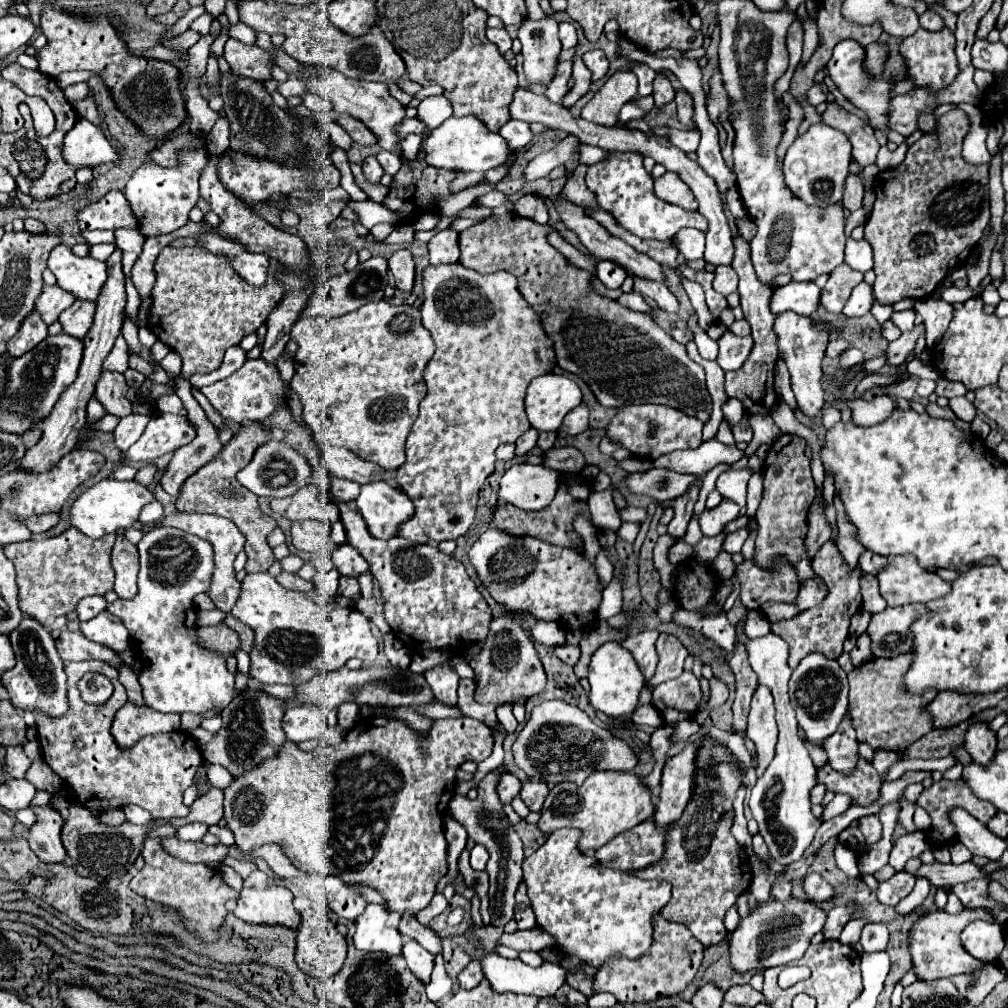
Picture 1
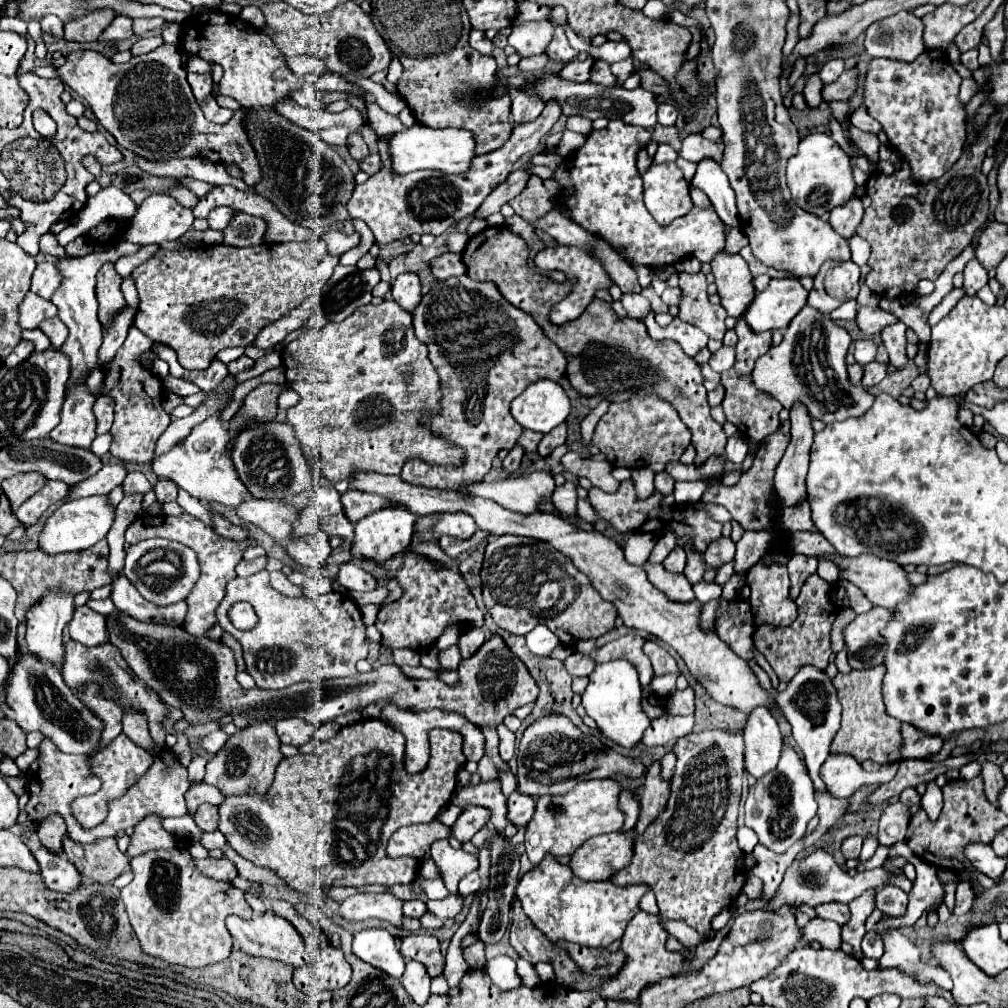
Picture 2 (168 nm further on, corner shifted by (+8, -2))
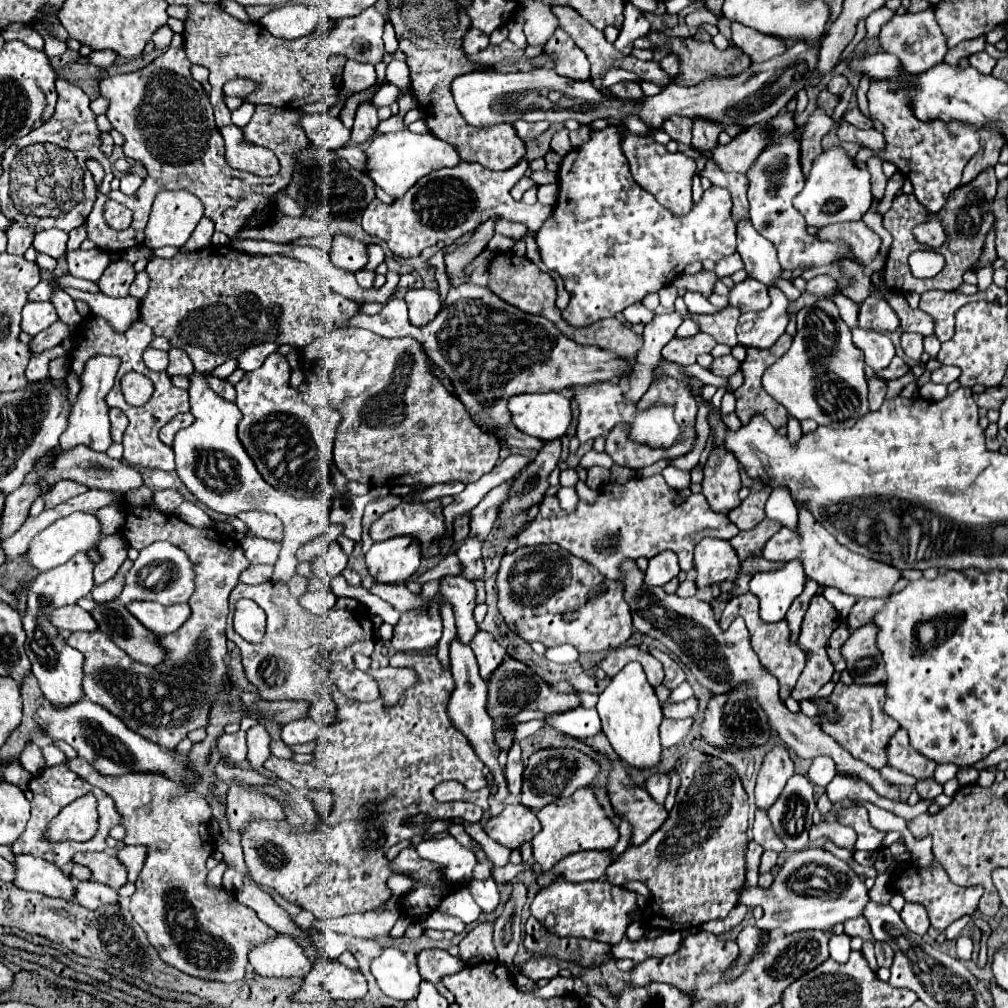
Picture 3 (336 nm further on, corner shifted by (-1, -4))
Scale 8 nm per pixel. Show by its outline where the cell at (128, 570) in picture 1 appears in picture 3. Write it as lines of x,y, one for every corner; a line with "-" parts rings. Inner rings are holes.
133,602
127,608
145,628
159,636
175,632
191,614
191,608
187,604
163,606
155,602

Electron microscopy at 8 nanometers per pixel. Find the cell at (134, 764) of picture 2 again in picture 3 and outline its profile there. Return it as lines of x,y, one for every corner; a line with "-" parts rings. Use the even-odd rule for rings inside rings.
83,758
67,760
67,766
69,770
75,770
79,778
85,778
89,784
101,788
113,798
113,802
117,804
117,814
121,816
121,826
125,828
123,844
147,848
145,866
135,884
137,890
129,900
129,912
133,914
133,920
145,930
149,942
155,946
161,960
185,974
203,980
217,980
225,984
243,980
249,962
249,950
261,942
267,942
269,938
275,938
277,932
265,926
257,918
257,914
253,914
253,910
241,906
233,896
229,896
227,890
215,892
205,886
205,862
213,854
213,840
209,834
211,806
207,804
207,800
199,792
183,792
179,784
173,784
161,774
125,774
119,778
101,776

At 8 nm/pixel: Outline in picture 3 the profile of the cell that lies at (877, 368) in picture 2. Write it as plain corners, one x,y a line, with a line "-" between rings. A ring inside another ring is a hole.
873,376
869,378
869,410
879,410
879,406
885,400
885,392
887,392
887,382

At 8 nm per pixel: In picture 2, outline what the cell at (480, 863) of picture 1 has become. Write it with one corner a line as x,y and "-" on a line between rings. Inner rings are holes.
470,872
468,876
464,876
464,880
460,880
458,884
458,894
460,896
470,896
480,888
480,878
478,872

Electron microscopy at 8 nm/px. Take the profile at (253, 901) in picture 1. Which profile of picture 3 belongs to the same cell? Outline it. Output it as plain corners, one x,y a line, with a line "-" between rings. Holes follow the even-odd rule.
277,934
273,940
259,944
249,954
251,968
269,978
303,978
313,968
313,962
303,954
297,940

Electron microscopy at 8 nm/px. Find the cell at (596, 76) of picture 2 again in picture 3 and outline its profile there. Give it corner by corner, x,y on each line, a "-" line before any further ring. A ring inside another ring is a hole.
621,82
621,84
615,84
611,90
613,90
615,96
619,96
623,100
631,100
631,102
637,102
637,100
645,98
641,86
635,84
635,82

